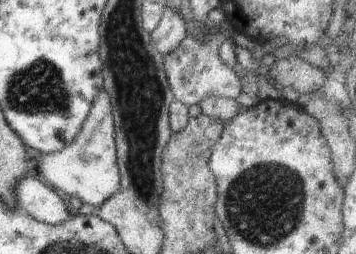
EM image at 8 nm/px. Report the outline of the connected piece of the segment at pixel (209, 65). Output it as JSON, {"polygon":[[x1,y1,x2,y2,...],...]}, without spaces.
{"polygon":[[213,30,209,31,207,39,202,42,187,35,172,53,163,57,163,68,174,99,190,107,194,104,200,104,201,99,206,96,221,96,236,100,243,92,242,81,237,73,238,68,227,67,219,56,220,40,221,37]]}

